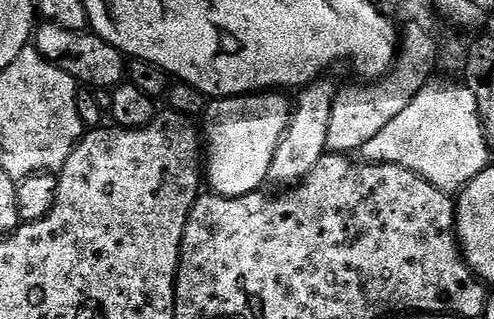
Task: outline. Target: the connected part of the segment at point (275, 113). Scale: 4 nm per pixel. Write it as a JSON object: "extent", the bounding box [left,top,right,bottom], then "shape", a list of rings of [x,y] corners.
{"extent":[206,91,290,197],"shape":[[[261,91],[246,97],[221,97],[206,109],[206,185],[222,197],[245,197],[268,181],[274,153],[288,130],[290,101],[280,91]]]}

